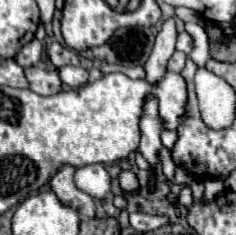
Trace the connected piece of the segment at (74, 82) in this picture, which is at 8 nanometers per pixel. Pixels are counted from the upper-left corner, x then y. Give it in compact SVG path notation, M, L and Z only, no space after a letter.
M68 65L68 67L62 67L62 69L60 69L60 79L62 79L62 83L68 85L70 89L78 89L78 87L82 87L82 85L88 83L88 71L82 69L82 67L72 67L72 65Z

